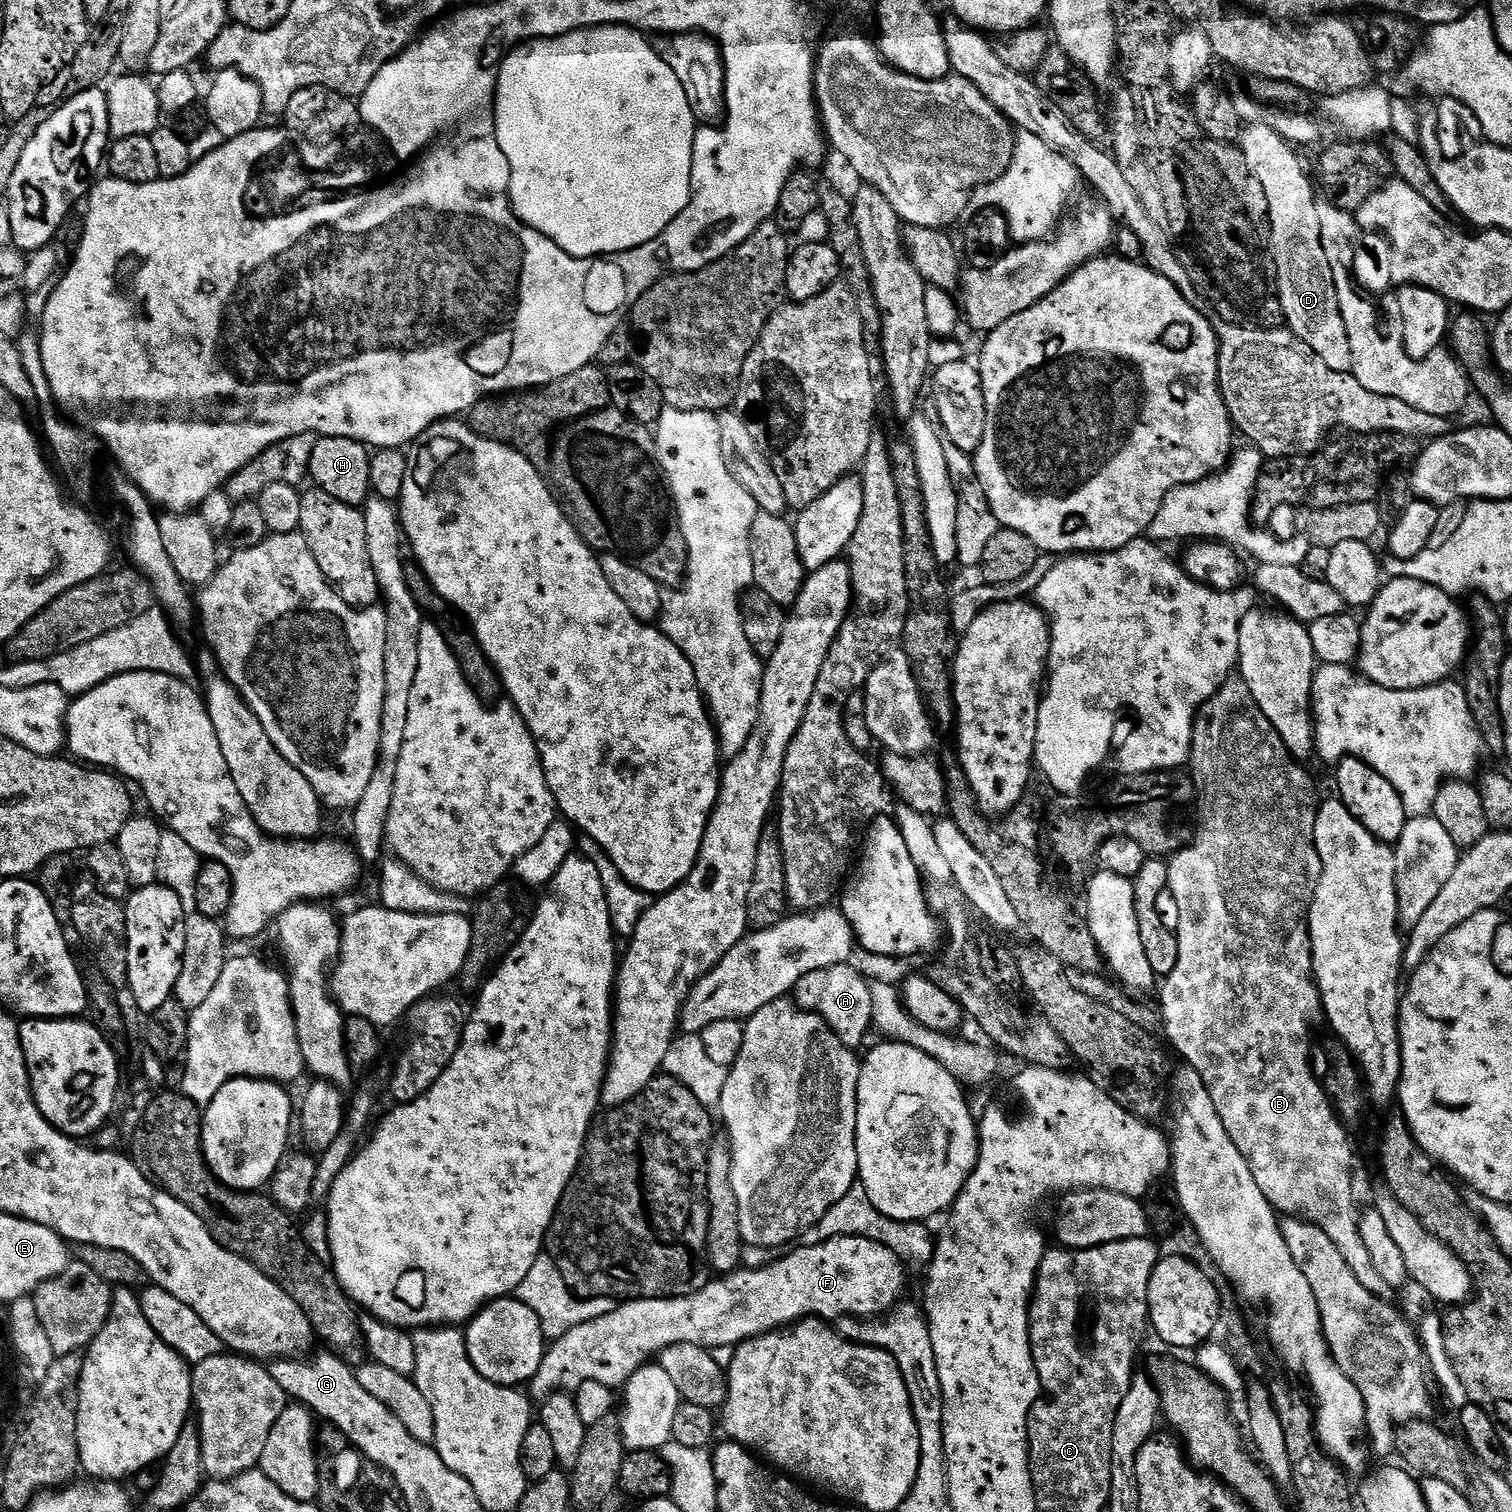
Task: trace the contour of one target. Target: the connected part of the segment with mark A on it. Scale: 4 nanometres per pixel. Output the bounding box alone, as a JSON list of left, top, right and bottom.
[794,963,874,1050]

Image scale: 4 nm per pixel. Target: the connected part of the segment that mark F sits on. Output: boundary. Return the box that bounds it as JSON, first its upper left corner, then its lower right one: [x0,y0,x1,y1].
[530,1236,909,1398]

